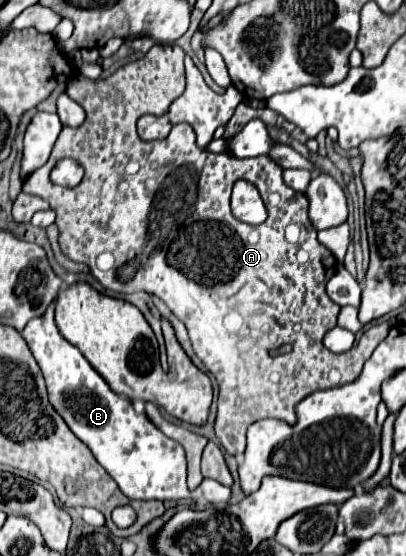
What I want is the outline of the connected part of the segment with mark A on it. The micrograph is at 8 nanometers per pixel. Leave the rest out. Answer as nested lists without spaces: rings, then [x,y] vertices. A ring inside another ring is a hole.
[[[154,45],[142,59],[120,67],[102,81],[90,81],[78,73],[68,83],[66,93],[84,107],[86,123],[78,129],[62,129],[50,161],[28,175],[22,191],[50,203],[58,215],[56,225],[60,229],[58,243],[62,253],[76,263],[88,265],[102,287],[124,295],[136,291],[156,295],[186,325],[194,353],[216,377],[220,387],[218,417],[214,425],[216,437],[226,453],[240,459],[246,451],[246,431],[252,423],[268,417],[292,421],[292,409],[306,395],[356,381],[372,351],[336,355],[324,347],[324,335],[336,327],[336,317],[340,313],[340,305],[326,293],[326,283],[336,273],[336,257],[316,239],[316,229],[308,219],[306,195],[286,187],[282,169],[272,159],[206,157],[208,153],[198,147],[196,133],[190,125],[174,125],[164,141],[142,141],[138,137],[138,119],[142,115],[166,115],[184,89],[184,53],[178,45]],[[66,157],[84,167],[82,183],[72,189],[64,189],[50,181],[50,171]],[[130,161],[140,163],[140,171],[132,177],[124,173],[124,167]],[[236,179],[248,179],[258,187],[270,215],[266,223],[246,225],[232,215],[230,193]],[[104,251],[110,251],[116,259],[110,271],[100,271],[96,267],[96,257]],[[132,265],[138,267],[134,277]],[[226,275],[234,275],[232,281],[238,281],[240,277],[240,283],[218,281],[226,279]],[[284,343],[290,343],[292,351],[270,357],[268,351],[278,349]]]

